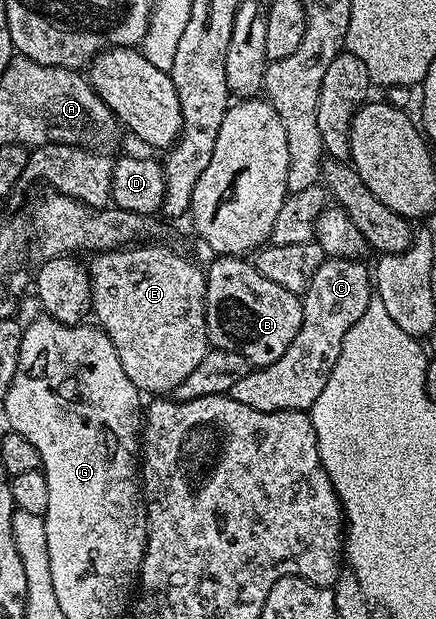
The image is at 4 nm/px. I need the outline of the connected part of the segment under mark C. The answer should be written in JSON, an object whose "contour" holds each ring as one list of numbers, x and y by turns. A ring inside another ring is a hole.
{"contour":[[329,257,325,259,314,279,310,279,308,289,302,294,304,303,304,322,294,335,294,343,286,347,286,355,269,365,253,368,247,375,240,377,238,383,230,390,230,395,254,411,294,411,295,409,311,410,312,405,322,395,334,363,342,351,346,331,362,319,362,311,372,302,374,281,365,262,350,257]]}

